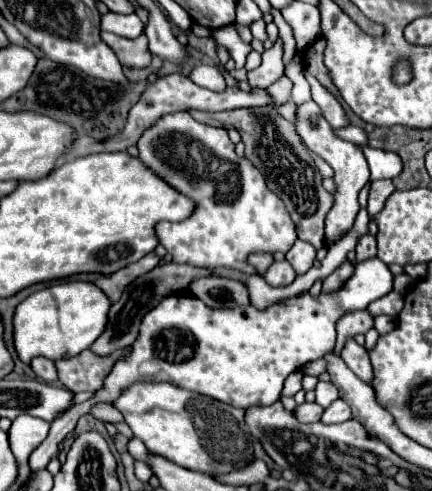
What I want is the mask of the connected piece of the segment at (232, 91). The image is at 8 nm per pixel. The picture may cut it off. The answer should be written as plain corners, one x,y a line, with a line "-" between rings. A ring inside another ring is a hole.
172,73
172,75
166,75
166,77
156,77
156,75
150,75
148,77
148,87
144,89
144,95
140,95
140,99
136,101
136,105
128,111
128,119
126,119
126,127
122,133
98,143
90,137
74,137
72,139
72,145
68,149
68,153
58,159
58,163
64,163
68,159
74,159
74,157
82,157
82,155
90,155
90,153
102,153
102,151
108,151
108,153
114,153
114,151
126,151
130,145
136,145
136,141
140,139
142,131
146,127
150,127
158,117
166,115
166,113
174,113
174,111
188,111
188,109
200,109
200,111
228,111
228,109
238,109
238,107
262,107
262,105
268,105
270,103
270,97
264,89
254,89
252,93
244,93
242,89
238,87
228,87
226,91
222,93
214,93
214,91
208,91
204,87
198,87
194,81
190,81
190,77
186,75
180,75
180,73

